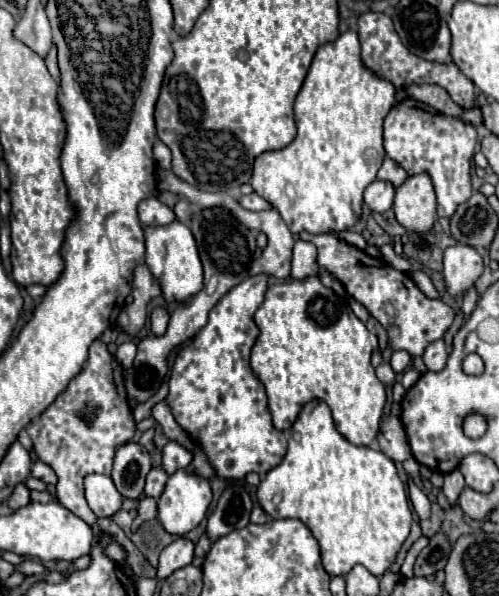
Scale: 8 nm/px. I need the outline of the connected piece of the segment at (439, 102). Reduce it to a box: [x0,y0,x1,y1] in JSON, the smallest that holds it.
[407,84,463,116]

